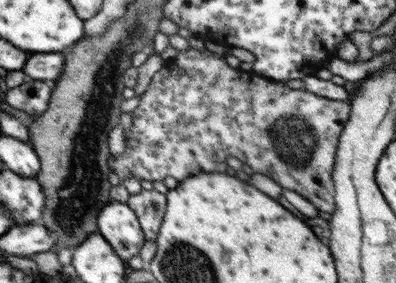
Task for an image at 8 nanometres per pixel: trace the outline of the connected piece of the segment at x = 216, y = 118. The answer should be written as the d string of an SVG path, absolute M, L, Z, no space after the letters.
M189 48L178 51L174 59L166 61L164 67L158 67L154 79L148 84L148 90L142 94L140 105L132 112L132 129L126 133L126 150L122 155L110 155L109 168L114 170L120 182L127 177L135 179L148 180L150 182L163 181L170 176L176 178L178 182L186 180L188 177L202 173L226 173L228 157L235 157L242 164L248 164L254 173L262 173L282 185L282 188L297 192L304 199L308 200L319 211L333 213L335 206L335 186L333 182L333 171L335 167L336 151L345 123L350 115L350 101L333 100L327 97L317 96L315 93L292 89L283 82L278 82L270 78L265 78L254 71L243 71L239 68L232 68L226 63L225 58L212 53L208 49L203 52Z

